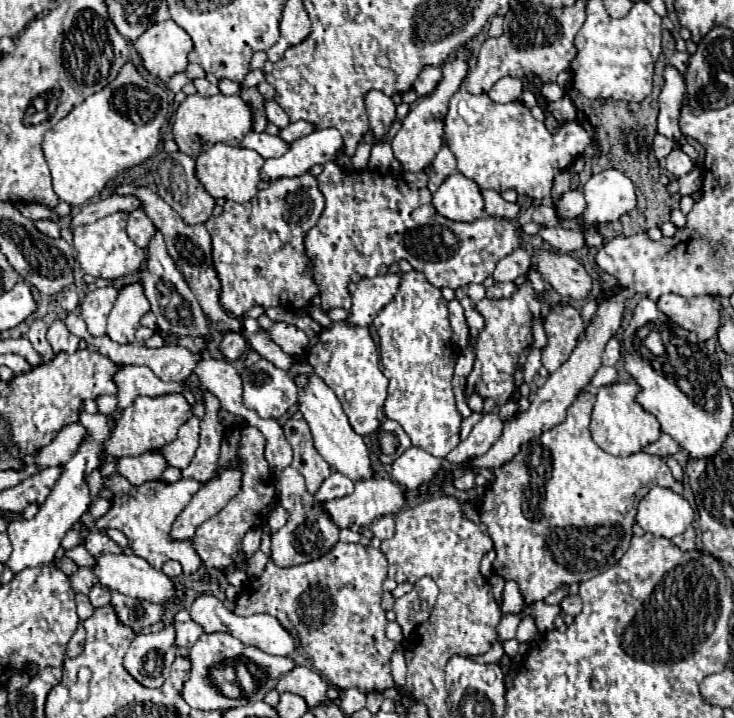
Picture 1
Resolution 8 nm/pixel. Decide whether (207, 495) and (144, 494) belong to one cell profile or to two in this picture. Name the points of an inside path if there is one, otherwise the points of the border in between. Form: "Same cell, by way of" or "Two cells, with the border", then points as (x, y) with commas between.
Two cells, with the border (191, 540), (173, 541), (170, 540), (169, 535), (175, 519), (191, 502), (193, 495), (197, 493), (202, 484)

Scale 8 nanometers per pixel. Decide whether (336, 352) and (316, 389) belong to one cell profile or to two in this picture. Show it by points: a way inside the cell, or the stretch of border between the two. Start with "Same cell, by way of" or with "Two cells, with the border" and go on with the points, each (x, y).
Two cells, with the border (305, 355), (308, 362), (313, 366), (314, 372), (333, 389), (339, 401), (341, 401), (343, 411), (347, 415), (355, 433), (366, 438)

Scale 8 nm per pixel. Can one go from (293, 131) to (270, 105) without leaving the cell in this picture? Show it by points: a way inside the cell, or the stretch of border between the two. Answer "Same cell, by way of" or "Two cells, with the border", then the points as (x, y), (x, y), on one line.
Two cells, with the border (280, 130), (287, 127), (287, 125), (289, 125), (290, 122)

